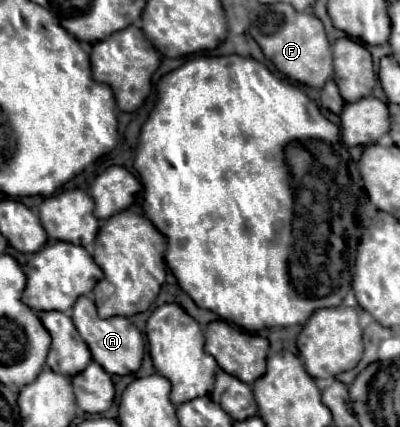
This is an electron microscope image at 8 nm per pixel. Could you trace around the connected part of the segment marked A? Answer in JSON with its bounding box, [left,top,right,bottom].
[71,297,143,375]

